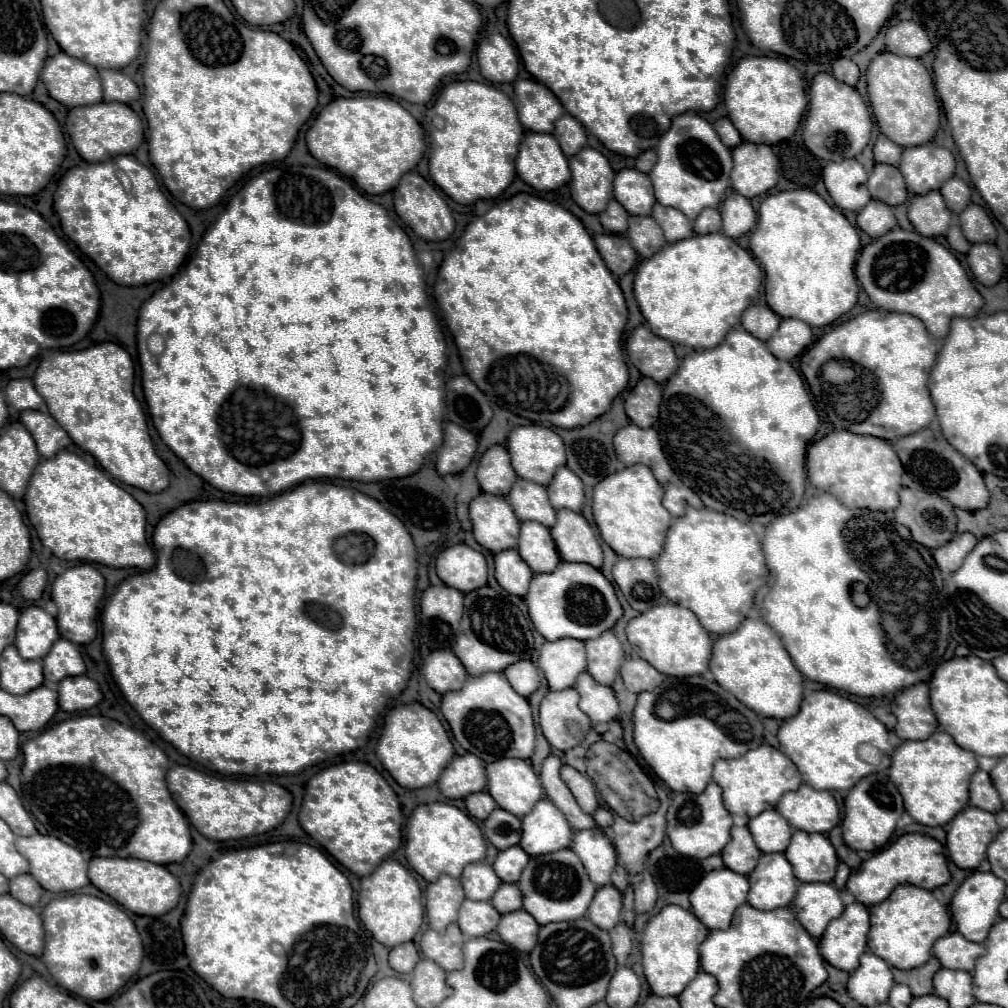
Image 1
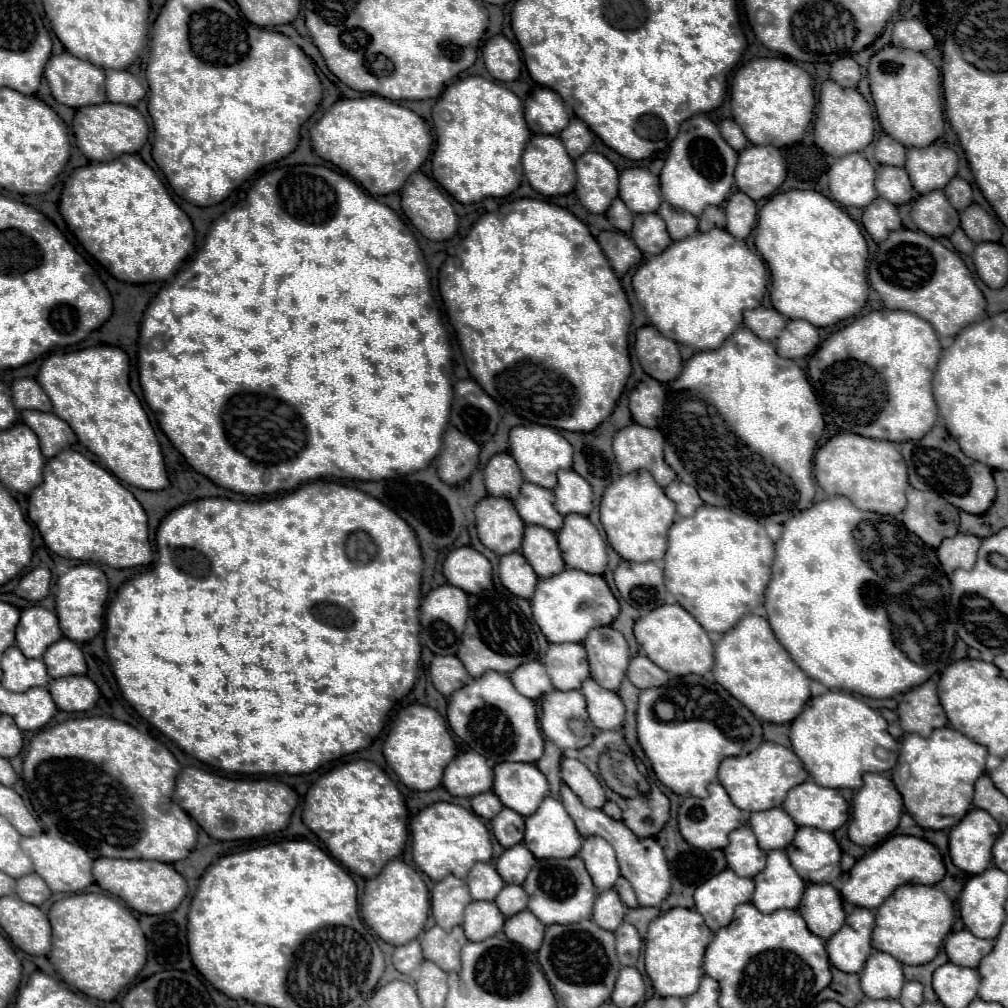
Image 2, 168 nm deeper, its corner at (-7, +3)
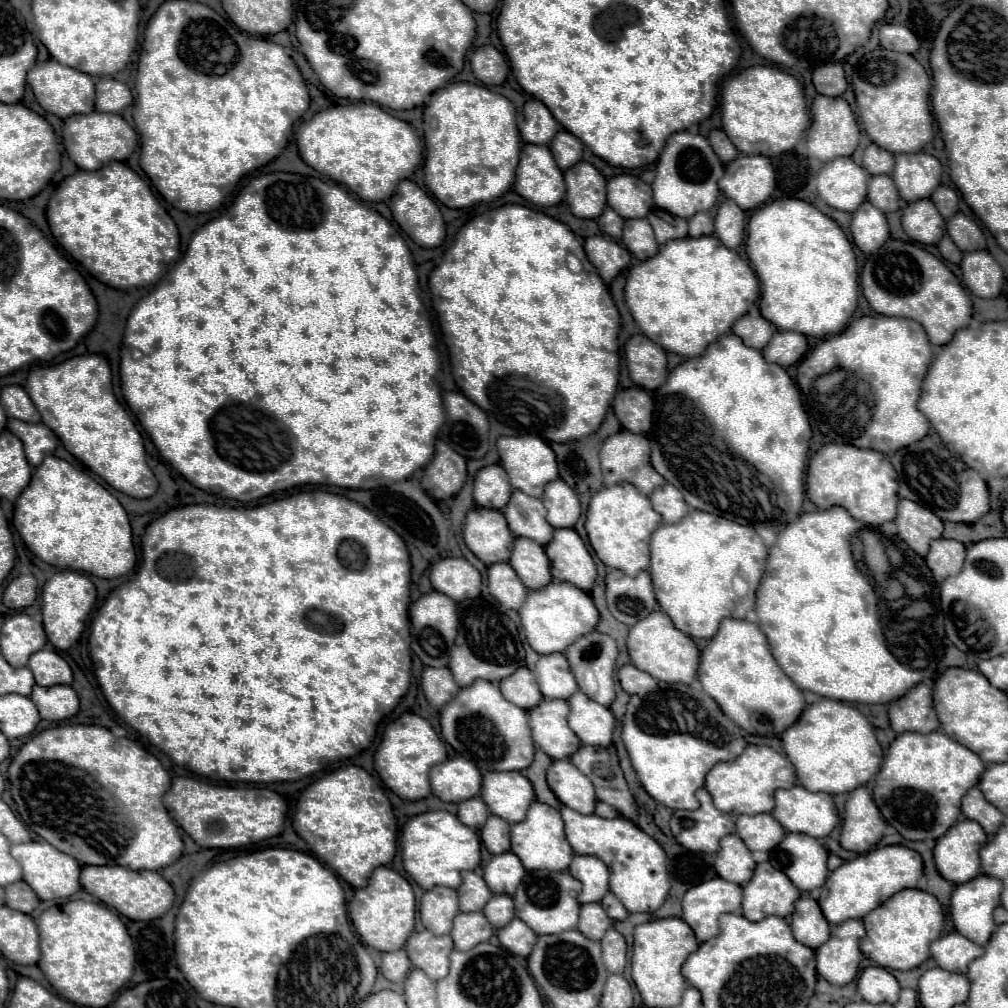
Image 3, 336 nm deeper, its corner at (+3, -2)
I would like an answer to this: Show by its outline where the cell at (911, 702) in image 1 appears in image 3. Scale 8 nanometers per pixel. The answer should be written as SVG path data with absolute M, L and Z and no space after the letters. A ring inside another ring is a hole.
M918 683L904 697L890 703L888 717L890 717L890 727L896 733L936 731L938 717L936 717L936 709L932 703L932 689L926 683Z

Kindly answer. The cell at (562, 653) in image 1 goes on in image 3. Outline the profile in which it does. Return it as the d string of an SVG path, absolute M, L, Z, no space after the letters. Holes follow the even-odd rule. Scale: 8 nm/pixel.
M562 653L542 655L534 667L534 675L546 699L568 699L578 691L578 683L574 681L574 675L570 673Z

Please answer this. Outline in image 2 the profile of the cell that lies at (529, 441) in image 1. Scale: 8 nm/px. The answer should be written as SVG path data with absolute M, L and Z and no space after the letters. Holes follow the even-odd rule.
M540 424L514 426L510 430L510 454L514 456L518 468L522 470L522 476L532 484L540 484L542 488L554 488L556 472L562 468L572 468L570 442L556 428L550 426L540 426Z

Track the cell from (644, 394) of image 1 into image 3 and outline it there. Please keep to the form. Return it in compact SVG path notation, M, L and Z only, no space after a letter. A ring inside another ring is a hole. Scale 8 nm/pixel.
M642 387L620 389L612 401L614 413L624 429L630 433L648 433L652 425L654 401Z

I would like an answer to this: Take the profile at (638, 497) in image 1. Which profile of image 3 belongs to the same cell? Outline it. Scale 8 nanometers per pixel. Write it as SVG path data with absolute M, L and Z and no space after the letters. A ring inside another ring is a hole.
M612 485L604 487L598 493L592 495L588 513L586 513L586 523L584 529L588 533L588 541L592 549L596 551L598 559L612 569L620 569L626 575L634 577L640 571L646 571L650 565L650 553L648 553L648 543L650 543L650 533L660 525L660 515L652 509L650 499L634 485Z

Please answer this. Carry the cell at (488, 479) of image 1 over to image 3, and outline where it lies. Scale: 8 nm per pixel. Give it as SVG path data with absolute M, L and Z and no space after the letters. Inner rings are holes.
M500 465L482 467L474 479L474 501L480 507L502 511L512 495L506 471Z

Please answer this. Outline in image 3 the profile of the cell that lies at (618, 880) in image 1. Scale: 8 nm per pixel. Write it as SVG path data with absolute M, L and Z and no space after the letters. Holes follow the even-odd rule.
M606 893L606 897L602 899L600 905L606 909L608 917L614 919L614 921L624 921L624 919L628 917L628 911L624 909L624 905L622 905L622 903L612 895L612 893Z

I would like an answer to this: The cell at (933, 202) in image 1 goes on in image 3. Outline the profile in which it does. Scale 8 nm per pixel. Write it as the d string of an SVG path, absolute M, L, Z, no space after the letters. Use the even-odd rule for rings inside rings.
M922 199L904 207L902 229L916 243L936 245L946 231L946 221L938 209L934 209L934 203L930 199Z

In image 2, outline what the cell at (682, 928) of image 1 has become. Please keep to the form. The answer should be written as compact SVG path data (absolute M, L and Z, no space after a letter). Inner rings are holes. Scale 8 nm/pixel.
M670 908L668 912L660 914L648 926L646 936L646 974L652 980L654 990L660 996L690 996L700 986L700 978L704 974L702 960L706 946L712 940L712 932L704 926L704 918L696 910L688 908Z

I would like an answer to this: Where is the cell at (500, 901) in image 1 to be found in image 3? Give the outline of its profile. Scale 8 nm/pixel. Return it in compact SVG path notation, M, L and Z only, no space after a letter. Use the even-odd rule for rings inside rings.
M494 895L486 903L482 913L496 929L500 929L502 925L508 925L514 919L514 901L506 895Z

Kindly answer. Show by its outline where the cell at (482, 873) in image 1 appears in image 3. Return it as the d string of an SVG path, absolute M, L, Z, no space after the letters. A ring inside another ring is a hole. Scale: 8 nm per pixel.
M470 871L462 873L462 885L458 887L458 897L460 897L460 911L482 911L492 893L488 885L482 881L482 875Z

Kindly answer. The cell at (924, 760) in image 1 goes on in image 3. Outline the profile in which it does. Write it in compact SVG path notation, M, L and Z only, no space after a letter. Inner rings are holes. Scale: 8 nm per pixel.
M934 731L928 735L922 733L900 733L888 747L888 755L874 779L872 797L876 807L880 809L882 817L888 825L892 825L904 839L910 841L930 841L942 837L960 817L960 801L972 789L978 785L978 779L984 771L982 759L966 749L964 745L958 745L952 737L948 737L942 731Z

